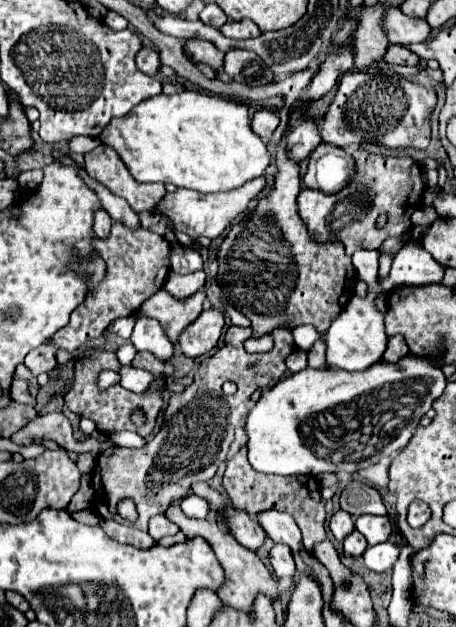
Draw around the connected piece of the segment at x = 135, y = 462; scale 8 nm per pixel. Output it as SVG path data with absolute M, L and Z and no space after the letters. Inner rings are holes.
M229 328L225 334L225 346L213 354L213 360L203 360L195 380L183 392L173 394L167 402L161 430L147 440L141 448L119 448L109 446L99 452L97 466L93 468L93 488L95 488L95 512L103 518L125 522L117 514L117 504L123 498L131 498L137 506L135 528L147 530L147 522L175 500L189 494L191 484L199 480L211 480L225 460L227 450L235 436L235 426L247 414L245 402L255 390L275 386L285 374L285 358L295 350L293 334L285 328L273 332L275 348L267 354L247 354L243 340L251 336L249 328ZM223 382L235 382L237 394L223 394Z

